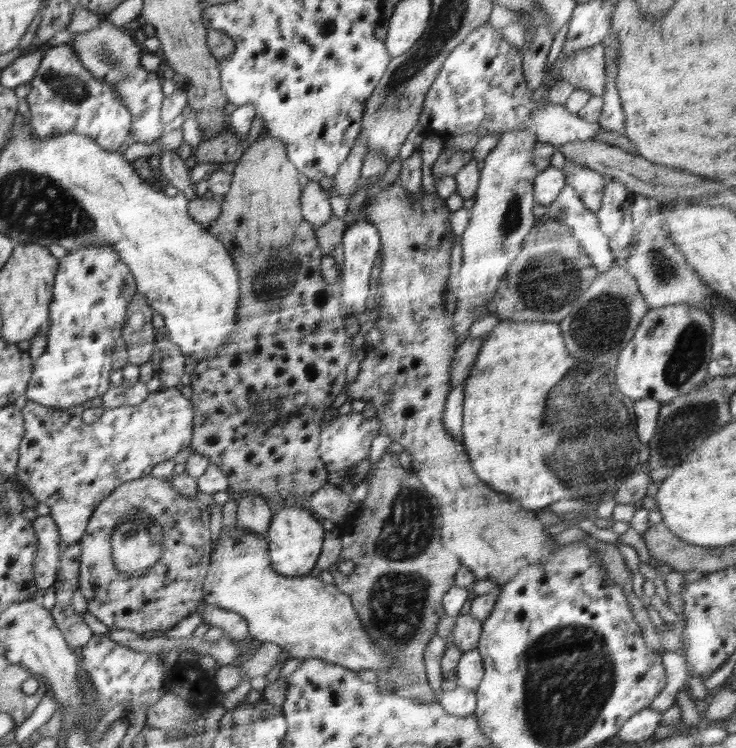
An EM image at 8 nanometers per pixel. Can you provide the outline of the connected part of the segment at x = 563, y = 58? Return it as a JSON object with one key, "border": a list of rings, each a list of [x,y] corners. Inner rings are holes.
{"border":[[[598,43],[568,55],[561,52],[547,76],[545,80],[554,76],[572,83],[576,89],[588,89],[592,95],[602,96],[606,79],[605,48]]]}

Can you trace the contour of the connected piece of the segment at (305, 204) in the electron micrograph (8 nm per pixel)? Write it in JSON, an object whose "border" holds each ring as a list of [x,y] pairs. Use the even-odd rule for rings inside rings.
{"border":[[[310,180],[300,196],[301,214],[314,228],[323,226],[333,216],[324,183]]]}

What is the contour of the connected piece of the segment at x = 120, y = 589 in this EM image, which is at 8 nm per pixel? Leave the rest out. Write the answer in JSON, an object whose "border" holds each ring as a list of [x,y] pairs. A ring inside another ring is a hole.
{"border":[[[148,475],[130,482],[125,482],[100,502],[88,521],[86,530],[80,540],[82,554],[80,554],[79,588],[87,601],[87,612],[96,616],[98,620],[101,620],[108,627],[130,630],[139,635],[145,632],[152,632],[152,630],[167,631],[176,626],[181,620],[184,620],[189,614],[196,612],[197,606],[204,600],[202,590],[203,580],[208,572],[212,544],[210,540],[210,529],[202,521],[202,511],[196,506],[196,501],[179,496],[172,489],[171,485],[172,476],[162,479]]]}

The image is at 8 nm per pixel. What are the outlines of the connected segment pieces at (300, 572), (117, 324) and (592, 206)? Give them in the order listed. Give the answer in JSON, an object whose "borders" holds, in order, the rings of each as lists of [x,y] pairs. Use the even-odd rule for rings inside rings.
{"borders":[[[[284,506],[272,514],[272,522],[267,530],[268,554],[272,570],[282,576],[306,576],[318,562],[324,537],[322,522],[308,508]]],[[[92,246],[70,251],[59,260],[48,314],[51,324],[46,333],[47,348],[45,354],[35,360],[34,372],[25,394],[27,400],[52,409],[67,409],[101,397],[110,388],[113,347],[121,337],[128,301],[136,293],[135,279],[130,269],[111,247]]],[[[567,159],[567,162],[565,174],[567,185],[576,190],[588,210],[597,213],[606,184],[604,175],[586,165],[580,165],[572,159]]]]}

